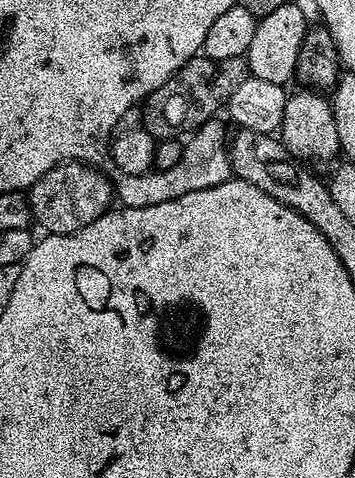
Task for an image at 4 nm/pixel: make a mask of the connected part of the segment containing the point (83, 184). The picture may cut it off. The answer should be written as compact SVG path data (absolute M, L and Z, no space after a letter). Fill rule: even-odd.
M63 162L50 168L26 191L35 225L48 234L73 234L107 214L114 202L114 191L111 177L102 171L84 162Z

